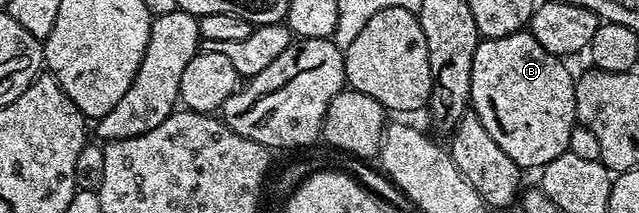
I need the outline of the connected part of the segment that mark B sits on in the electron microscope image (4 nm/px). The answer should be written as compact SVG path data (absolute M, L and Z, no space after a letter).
M521 32L486 38L476 45L474 68L470 76L471 109L482 120L482 128L494 136L498 148L514 160L521 168L536 166L542 168L558 156L562 156L570 144L570 132L577 125L576 120L576 84L574 74L563 66L555 54L546 52L530 32Z

